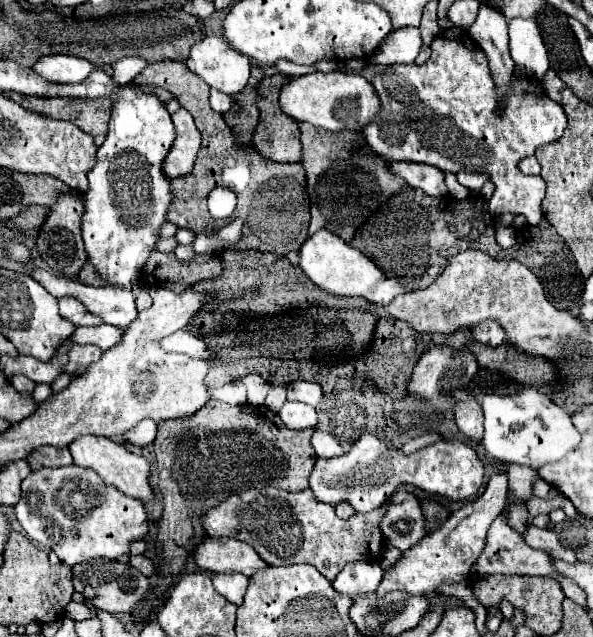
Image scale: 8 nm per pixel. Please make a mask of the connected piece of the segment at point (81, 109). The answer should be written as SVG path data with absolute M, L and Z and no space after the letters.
M16 94L16 102L26 110L34 110L38 114L70 120L82 132L90 134L100 146L108 132L108 120L112 112L112 100L108 96L102 98L46 98L46 96L26 96Z

